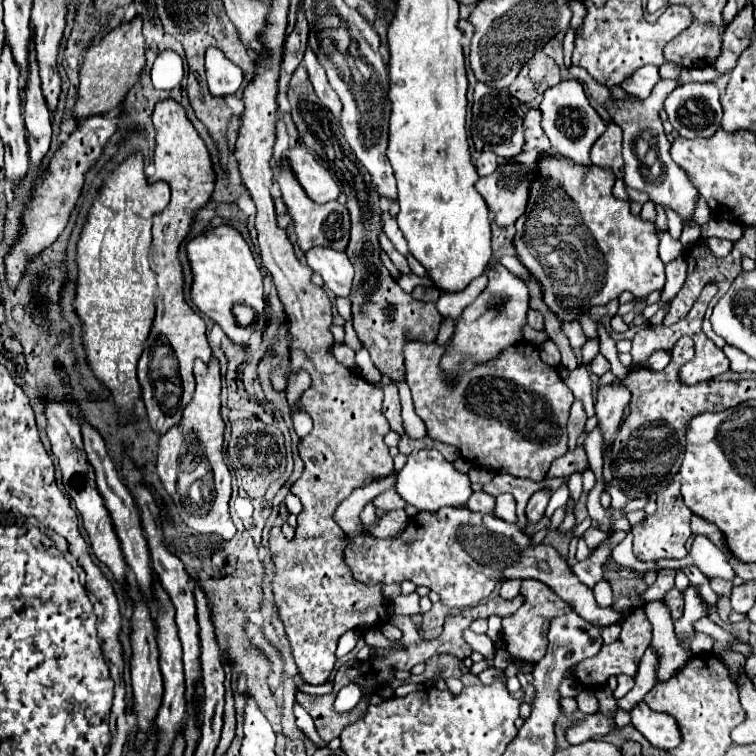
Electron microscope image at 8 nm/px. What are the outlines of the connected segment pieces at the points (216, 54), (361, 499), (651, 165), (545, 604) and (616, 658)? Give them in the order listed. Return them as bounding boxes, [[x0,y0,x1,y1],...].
[[206,48,244,94],[334,474,396,538],[606,80,700,224],[502,580,572,664],[574,608,652,688]]

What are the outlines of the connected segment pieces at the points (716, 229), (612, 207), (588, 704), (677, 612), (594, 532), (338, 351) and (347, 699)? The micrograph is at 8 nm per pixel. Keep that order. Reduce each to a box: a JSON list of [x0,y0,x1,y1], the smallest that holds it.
[[702,218,742,242],[514,158,664,310],[576,690,598,714],[663,588,684,618],[584,527,608,548],[334,342,356,370],[334,684,362,712]]

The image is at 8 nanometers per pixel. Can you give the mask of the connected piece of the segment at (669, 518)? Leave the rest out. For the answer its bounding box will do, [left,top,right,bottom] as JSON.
[632,482,692,562]

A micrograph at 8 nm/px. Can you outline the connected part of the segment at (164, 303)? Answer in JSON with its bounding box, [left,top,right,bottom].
[138,98,216,434]

